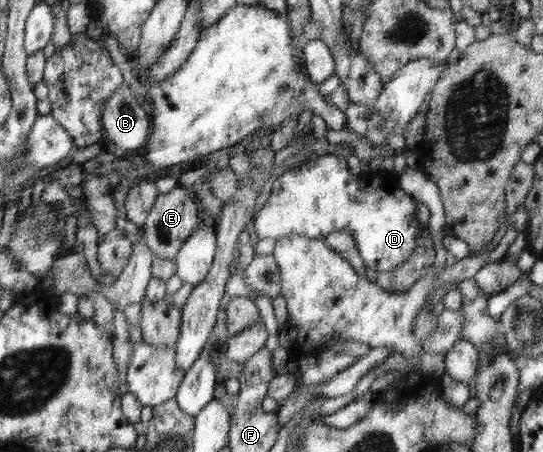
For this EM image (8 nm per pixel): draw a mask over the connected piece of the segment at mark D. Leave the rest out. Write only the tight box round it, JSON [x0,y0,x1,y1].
[253,154,423,271]

